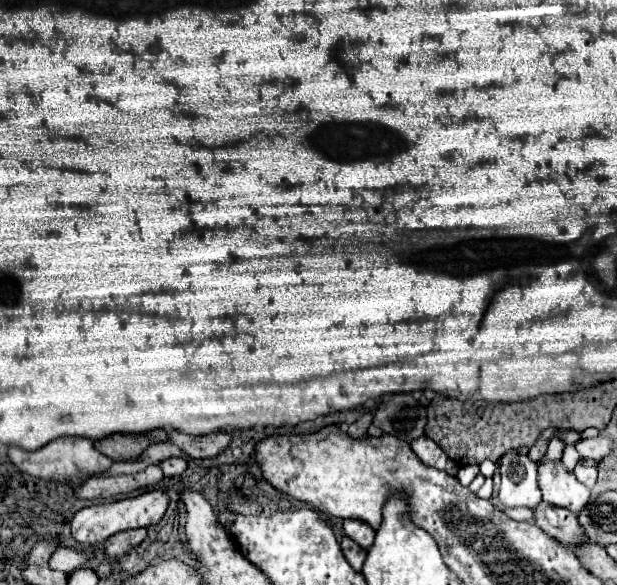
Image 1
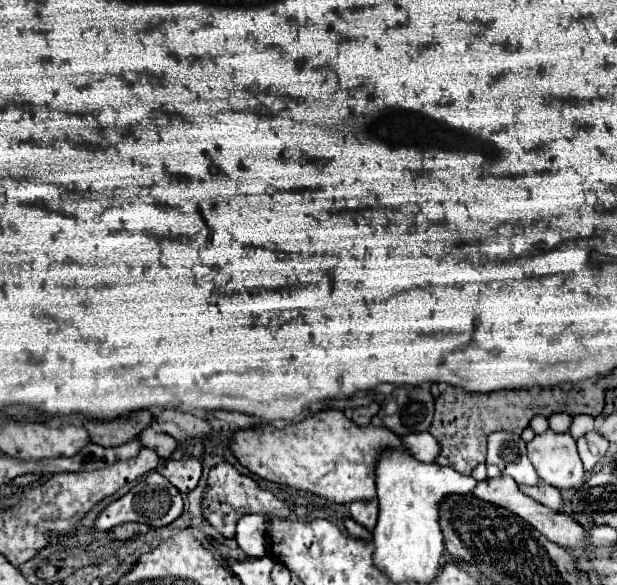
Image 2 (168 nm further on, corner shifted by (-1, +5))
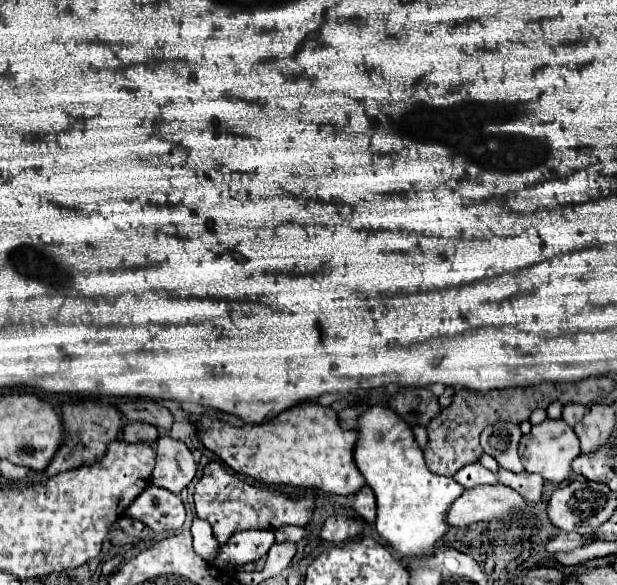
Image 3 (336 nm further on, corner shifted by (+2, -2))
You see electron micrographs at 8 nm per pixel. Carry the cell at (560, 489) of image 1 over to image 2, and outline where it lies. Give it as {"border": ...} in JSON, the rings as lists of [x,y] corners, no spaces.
{"border":[[[546,431],[544,435],[536,435],[532,443],[528,443],[528,457],[538,473],[538,477],[546,485],[554,485],[556,489],[580,489],[584,485],[584,469],[576,451],[576,441],[570,433],[554,433]]]}

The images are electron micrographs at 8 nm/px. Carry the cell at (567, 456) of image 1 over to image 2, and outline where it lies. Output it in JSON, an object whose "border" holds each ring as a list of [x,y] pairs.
{"border":[[[578,415],[572,419],[572,427],[570,427],[570,433],[574,439],[580,439],[584,437],[588,431],[594,429],[594,419],[588,417],[588,415]]]}

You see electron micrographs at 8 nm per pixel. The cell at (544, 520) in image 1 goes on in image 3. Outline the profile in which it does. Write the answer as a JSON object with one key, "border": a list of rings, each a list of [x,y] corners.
{"border":[[[499,468],[497,478],[503,486],[519,492],[527,502],[539,502],[541,496],[543,496],[541,476],[535,476],[535,474],[529,474],[529,472],[513,474],[513,472],[507,472],[505,468]]]}

